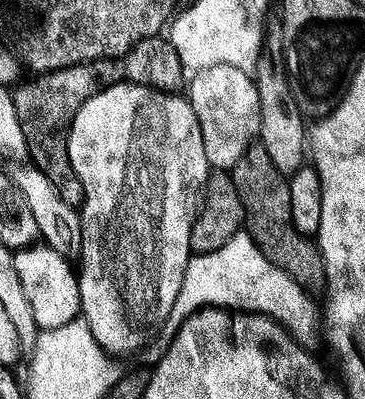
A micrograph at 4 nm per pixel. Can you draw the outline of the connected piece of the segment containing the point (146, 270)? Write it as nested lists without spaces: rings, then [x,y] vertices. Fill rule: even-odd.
[[[119,82],[99,90],[94,96],[84,101],[82,108],[78,108],[68,133],[68,155],[84,193],[84,200],[78,207],[81,220],[81,244],[78,251],[80,314],[86,320],[86,324],[90,324],[90,332],[94,332],[94,340],[98,340],[98,344],[108,354],[119,356],[119,354],[132,354],[135,350],[136,353],[143,351],[144,347],[156,337],[166,316],[170,316],[170,308],[174,308],[174,300],[178,300],[178,288],[182,288],[182,276],[186,272],[186,264],[193,255],[190,248],[190,228],[196,219],[204,182],[210,173],[198,116],[187,97],[179,93],[153,90],[150,86],[139,86],[137,82]]]

